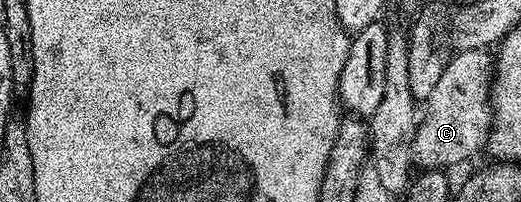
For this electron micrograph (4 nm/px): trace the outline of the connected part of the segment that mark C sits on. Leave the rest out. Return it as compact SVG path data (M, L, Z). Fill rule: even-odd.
M465 50L456 53L455 59L446 63L437 86L425 101L427 111L422 111L412 144L414 165L423 170L448 168L454 162L463 162L482 151L487 144L491 128L489 99L493 83L493 70L483 50Z

